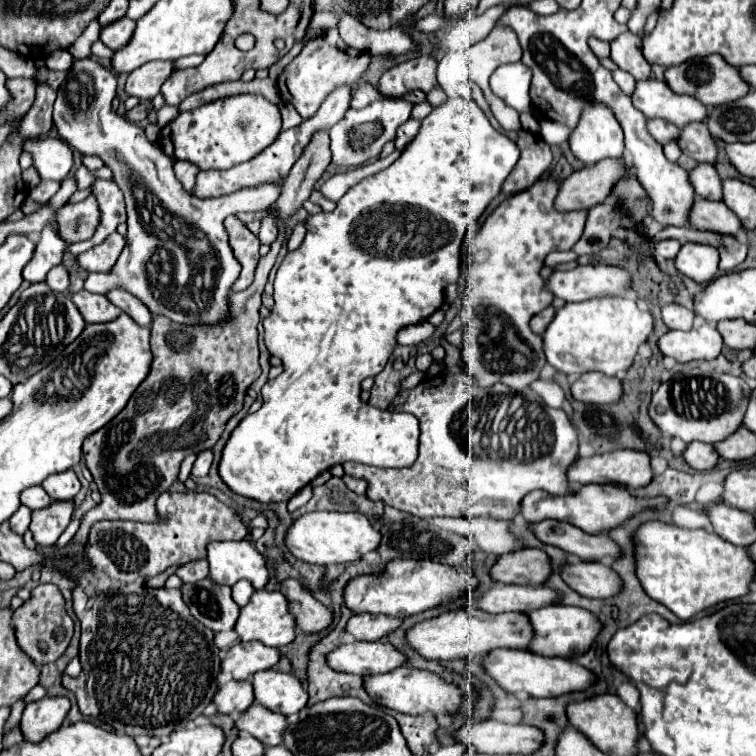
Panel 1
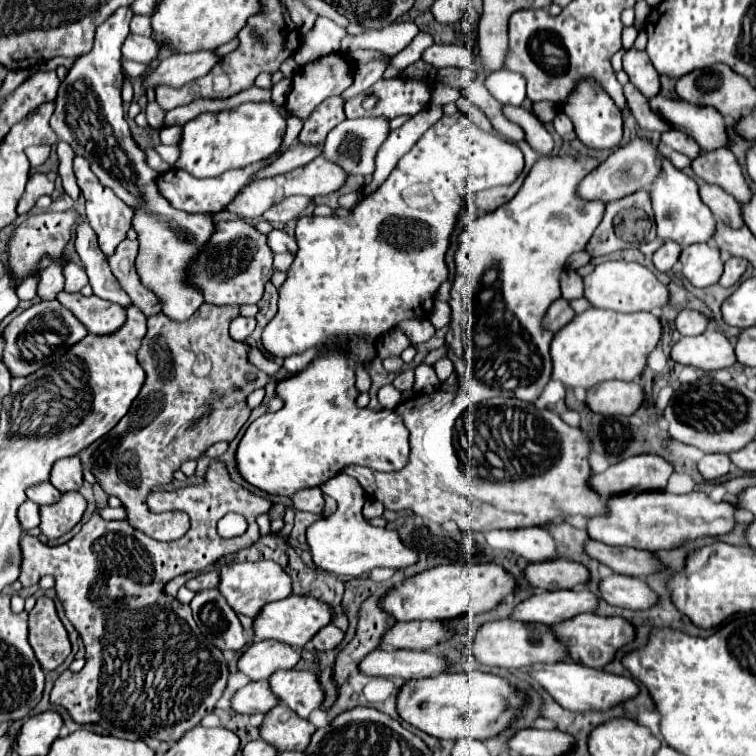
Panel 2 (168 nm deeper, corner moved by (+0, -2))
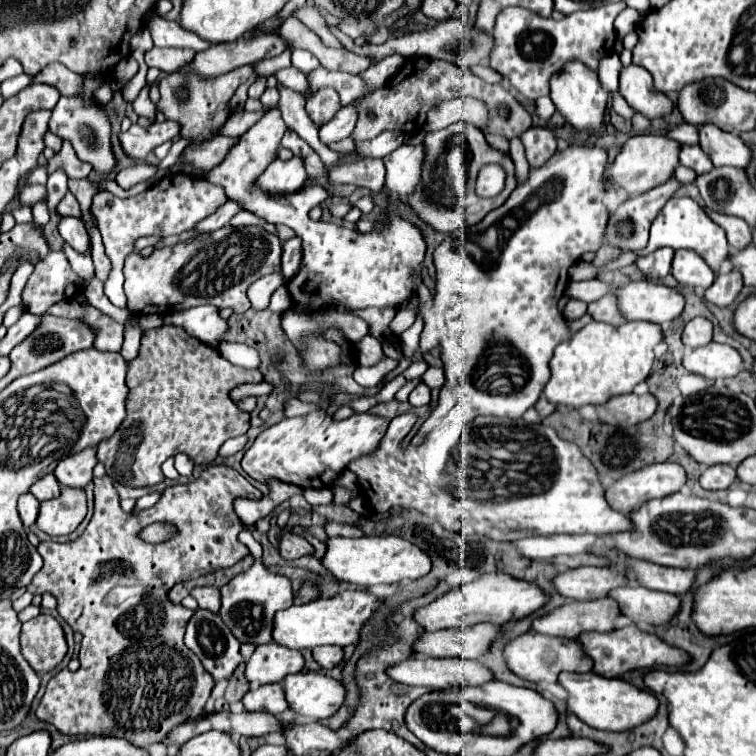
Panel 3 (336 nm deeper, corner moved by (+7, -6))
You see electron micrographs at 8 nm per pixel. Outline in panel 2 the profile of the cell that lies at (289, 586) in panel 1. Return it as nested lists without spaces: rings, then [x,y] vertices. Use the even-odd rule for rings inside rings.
[[[330,624],[324,630],[320,630],[316,638],[312,638],[312,644],[316,650],[334,650],[342,640],[344,640],[344,634],[334,624]]]

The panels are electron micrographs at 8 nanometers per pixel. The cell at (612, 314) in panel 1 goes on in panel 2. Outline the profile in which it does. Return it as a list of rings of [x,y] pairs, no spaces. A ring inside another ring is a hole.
[[[592,308],[578,314],[570,324],[554,334],[550,354],[554,372],[552,378],[560,380],[566,388],[590,390],[606,380],[632,382],[646,368],[648,354],[658,346],[662,336],[660,320],[650,312],[620,314],[614,310]]]

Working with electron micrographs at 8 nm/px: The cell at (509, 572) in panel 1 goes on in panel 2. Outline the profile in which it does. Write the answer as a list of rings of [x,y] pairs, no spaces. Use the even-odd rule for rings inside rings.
[[[570,560],[538,562],[526,568],[526,578],[538,590],[572,590],[576,586],[586,586],[590,572],[586,566]]]

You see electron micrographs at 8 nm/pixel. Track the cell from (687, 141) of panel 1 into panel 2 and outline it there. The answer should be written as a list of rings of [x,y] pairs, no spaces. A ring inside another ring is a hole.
[[[728,148],[702,152],[700,158],[692,162],[692,170],[698,178],[702,178],[708,184],[720,186],[724,192],[732,194],[740,204],[750,202],[752,190],[748,188],[742,168],[736,160],[736,156]]]

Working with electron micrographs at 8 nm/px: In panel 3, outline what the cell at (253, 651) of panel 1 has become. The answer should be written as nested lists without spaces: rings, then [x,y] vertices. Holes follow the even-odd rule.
[[[277,642],[261,644],[255,648],[251,660],[245,664],[245,678],[249,688],[281,682],[285,674],[303,670],[303,656],[297,650],[279,646]]]

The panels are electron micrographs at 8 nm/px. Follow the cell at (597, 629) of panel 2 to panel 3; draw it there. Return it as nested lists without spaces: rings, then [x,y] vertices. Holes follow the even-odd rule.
[[[625,626],[621,630],[609,630],[609,632],[595,632],[595,630],[581,632],[577,636],[577,642],[583,646],[583,650],[593,660],[593,670],[605,678],[619,678],[633,668],[655,668],[659,664],[681,666],[689,660],[689,656],[685,652],[667,646],[655,634],[649,634],[637,626]]]

